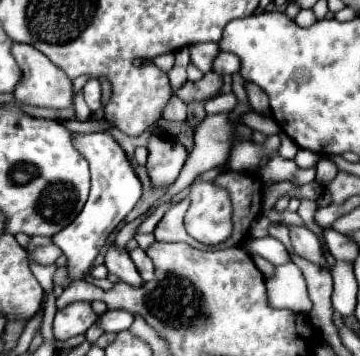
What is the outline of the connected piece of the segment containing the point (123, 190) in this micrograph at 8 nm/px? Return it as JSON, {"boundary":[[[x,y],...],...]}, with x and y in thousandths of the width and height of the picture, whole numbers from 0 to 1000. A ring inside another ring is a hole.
{"boundary":[[[203,374],[203,402],[214,424],[236,435],[253,475],[253,542],[231,581],[231,593],[214,604],[214,615],[147,660],[147,683],[181,711],[186,722],[186,778],[192,789],[225,789],[247,767],[264,722],[275,716],[281,694],[297,683],[297,666],[314,654],[314,643],[347,615],[347,604],[375,581],[397,542],[397,520],[364,469],[342,413],[325,402],[325,390],[303,374]]]}

